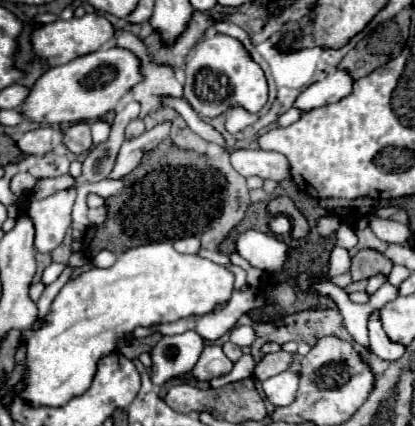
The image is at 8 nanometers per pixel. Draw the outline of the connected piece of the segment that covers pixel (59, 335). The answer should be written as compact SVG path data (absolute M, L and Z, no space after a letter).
M154 242L130 248L122 252L110 268L90 268L70 278L52 300L48 314L40 318L40 328L26 328L20 332L20 342L26 344L26 366L22 372L24 388L18 392L18 398L32 408L60 408L90 388L102 356L110 356L118 348L132 344L134 328L150 328L156 324L176 322L186 316L208 314L220 302L230 300L232 292L234 274L230 270L196 254L180 254L170 242Z

